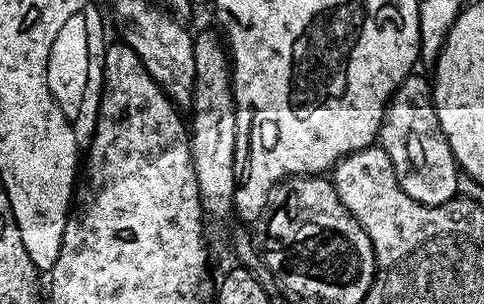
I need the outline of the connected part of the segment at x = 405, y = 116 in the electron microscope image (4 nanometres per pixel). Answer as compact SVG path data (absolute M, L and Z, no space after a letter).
M420 71L409 75L393 93L384 112L378 145L390 155L398 183L410 199L423 205L441 205L457 196L461 174L438 123L436 105L432 101L432 81L424 78Z

